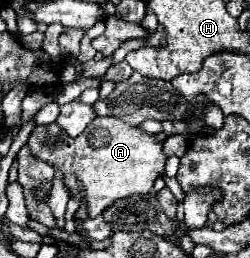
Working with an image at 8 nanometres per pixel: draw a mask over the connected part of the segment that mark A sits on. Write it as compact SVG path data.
M100 116L96 120L92 120L78 138L66 136L62 132L62 128L58 128L56 124L36 126L29 136L27 146L31 153L42 161L45 161L45 158L49 160L51 152L54 152L54 168L60 168L64 172L66 184L68 184L72 196L78 196L78 184L84 184L86 196L82 198L82 202L88 202L90 218L100 216L106 208L110 208L120 198L128 198L134 194L148 194L152 190L154 182L164 176L164 164L168 160L168 156L162 150L162 142L158 142L154 134L148 134L142 128L130 126L118 118L100 118Z

